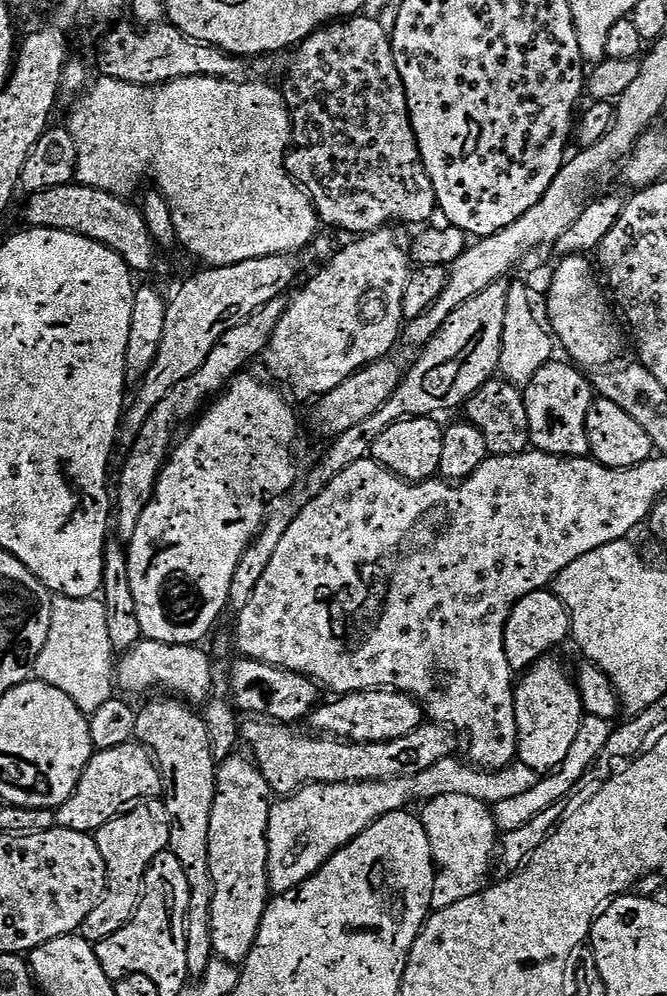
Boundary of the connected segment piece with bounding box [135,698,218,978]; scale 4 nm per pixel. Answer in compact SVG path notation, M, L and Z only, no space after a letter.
M179 698L160 699L164 700L152 700L144 709L141 707L137 711L135 739L152 753L166 785L166 803L172 819L170 850L178 858L178 862L182 862L182 870L186 870L186 878L192 891L188 911L186 966L189 977L199 978L214 962L210 930L212 879L208 843L218 763L211 750L210 735L207 734L207 722L203 715Z

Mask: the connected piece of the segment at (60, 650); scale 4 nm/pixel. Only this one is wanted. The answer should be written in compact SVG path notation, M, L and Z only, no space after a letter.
M53 595L52 617L50 618L50 634L46 634L46 646L42 646L42 654L38 654L35 675L54 690L62 690L78 710L86 714L96 712L100 706L113 699L114 692L114 649L110 642L110 629L106 627L106 606L103 599L66 598Z

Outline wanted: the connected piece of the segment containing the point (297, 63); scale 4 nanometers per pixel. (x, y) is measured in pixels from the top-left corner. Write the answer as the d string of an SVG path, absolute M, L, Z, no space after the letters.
M357 14L310 33L295 49L296 57L293 58L292 65L289 66L288 73L284 76L284 84L282 83L284 101L288 112L292 115L294 129L294 143L289 147L288 155L284 158L284 167L287 168L288 175L308 193L321 225L329 224L330 227L341 228L344 232L356 232L352 234L379 232L381 228L397 226L396 224L424 226L431 221L428 219L432 215L435 217L438 212L436 191L424 169L424 163L420 157L420 147L412 129L412 119L408 116L408 99L402 82L402 74L398 74L398 66L394 62L392 38L389 29L383 28L375 19L377 17L372 14Z

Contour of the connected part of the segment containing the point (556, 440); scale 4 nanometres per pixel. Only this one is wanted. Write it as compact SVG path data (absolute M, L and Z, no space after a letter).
M549 362L534 374L534 378L523 389L524 405L528 415L528 439L531 447L537 452L545 452L551 456L566 456L569 458L584 458L589 455L588 435L586 434L586 418L594 399L594 388L583 371L571 363L556 364Z

